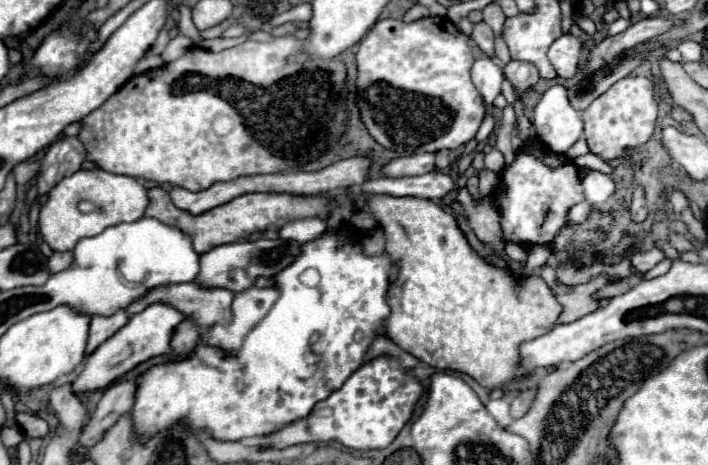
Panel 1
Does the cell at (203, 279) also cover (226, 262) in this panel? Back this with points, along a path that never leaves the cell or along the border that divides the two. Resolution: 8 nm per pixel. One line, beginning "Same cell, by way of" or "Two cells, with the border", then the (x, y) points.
Same cell, by way of (214, 268)

